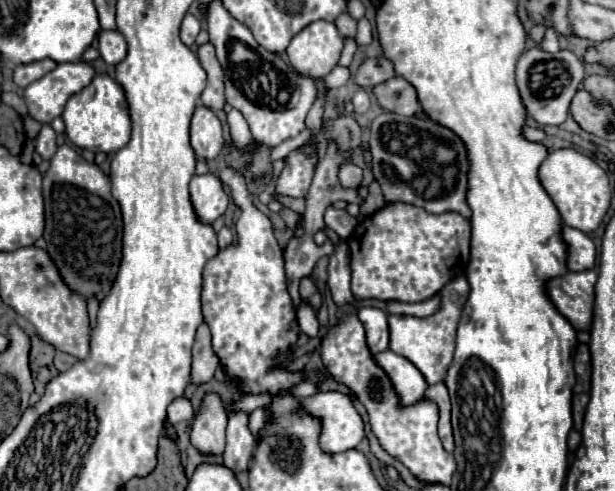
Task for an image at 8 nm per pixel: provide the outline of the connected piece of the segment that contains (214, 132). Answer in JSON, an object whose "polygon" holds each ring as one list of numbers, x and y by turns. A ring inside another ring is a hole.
{"polygon":[[199,105,191,119,191,147,201,159,215,159,223,149,223,129,217,115]]}

